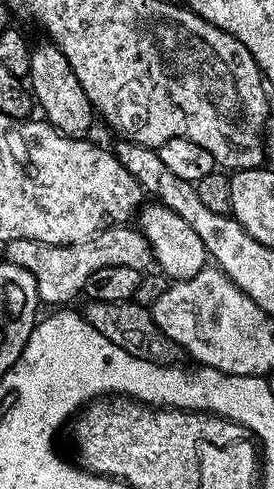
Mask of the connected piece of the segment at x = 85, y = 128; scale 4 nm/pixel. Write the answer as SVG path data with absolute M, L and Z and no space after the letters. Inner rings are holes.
M44 43L36 44L31 51L31 75L29 89L33 94L34 104L42 116L53 126L58 133L67 137L86 138L91 129L91 124L97 121L97 114L91 105L89 95L85 95L85 87L81 87L81 79L73 75L73 67L69 67L69 59L56 45Z

